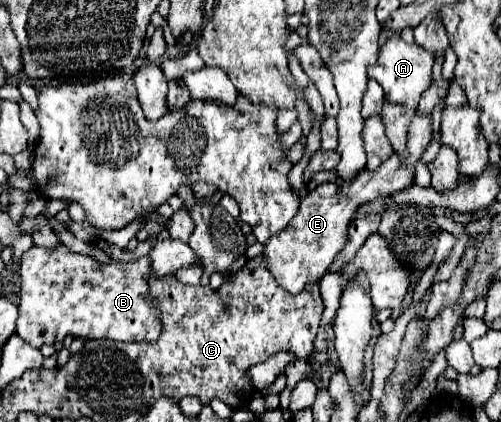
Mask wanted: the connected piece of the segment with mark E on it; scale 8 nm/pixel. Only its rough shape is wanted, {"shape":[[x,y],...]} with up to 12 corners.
{"shape":[[415,113],[405,159],[323,183],[261,255],[289,293],[317,283],[359,205],[415,183],[431,115]]}

